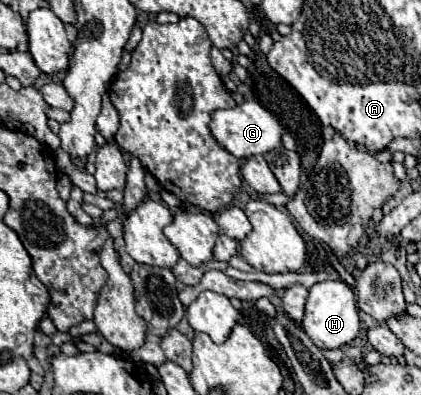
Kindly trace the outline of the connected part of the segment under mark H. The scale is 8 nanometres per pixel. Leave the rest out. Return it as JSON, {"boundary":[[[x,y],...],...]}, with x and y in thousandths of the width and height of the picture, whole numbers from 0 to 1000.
{"boundary":[[[810,706],[748,716],[734,732],[724,803],[720,803],[720,838],[758,884],[805,884],[834,868],[857,838],[857,813],[853,813],[853,787],[848,787],[838,732]]]}

